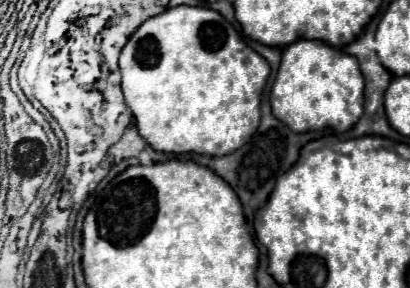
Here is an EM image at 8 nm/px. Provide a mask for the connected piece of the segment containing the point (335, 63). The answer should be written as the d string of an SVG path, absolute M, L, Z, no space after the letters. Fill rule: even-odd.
M296 41L282 53L282 63L270 91L272 113L294 133L324 131L344 133L362 115L364 77L358 61L322 41Z

